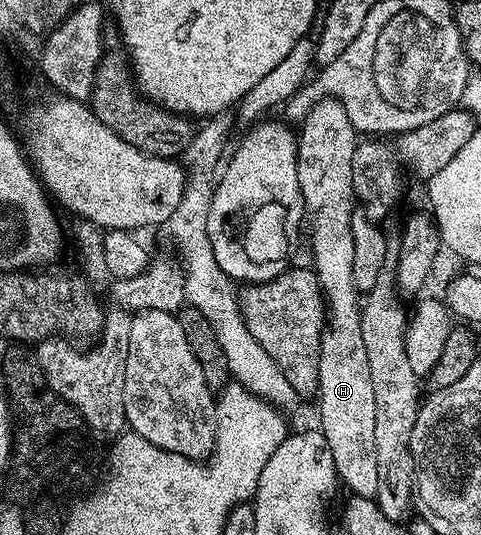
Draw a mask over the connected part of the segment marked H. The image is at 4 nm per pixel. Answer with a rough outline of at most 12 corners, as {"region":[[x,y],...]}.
{"region":[[333,97],[297,129],[325,298],[318,428],[338,480],[377,491],[377,403],[353,287],[355,128]]}

